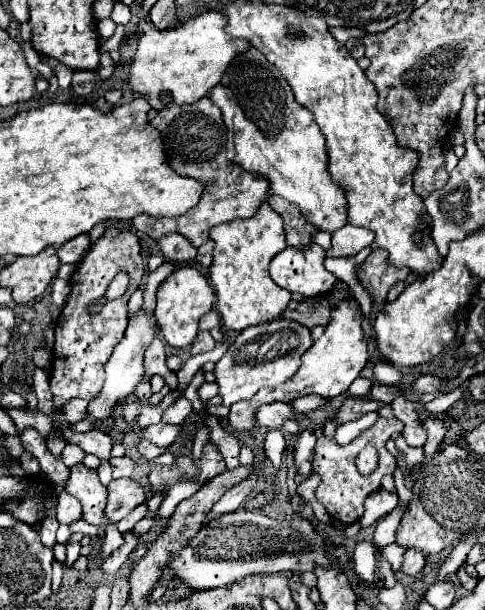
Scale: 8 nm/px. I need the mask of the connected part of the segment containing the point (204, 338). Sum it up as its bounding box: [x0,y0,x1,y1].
[191,332,213,354]

